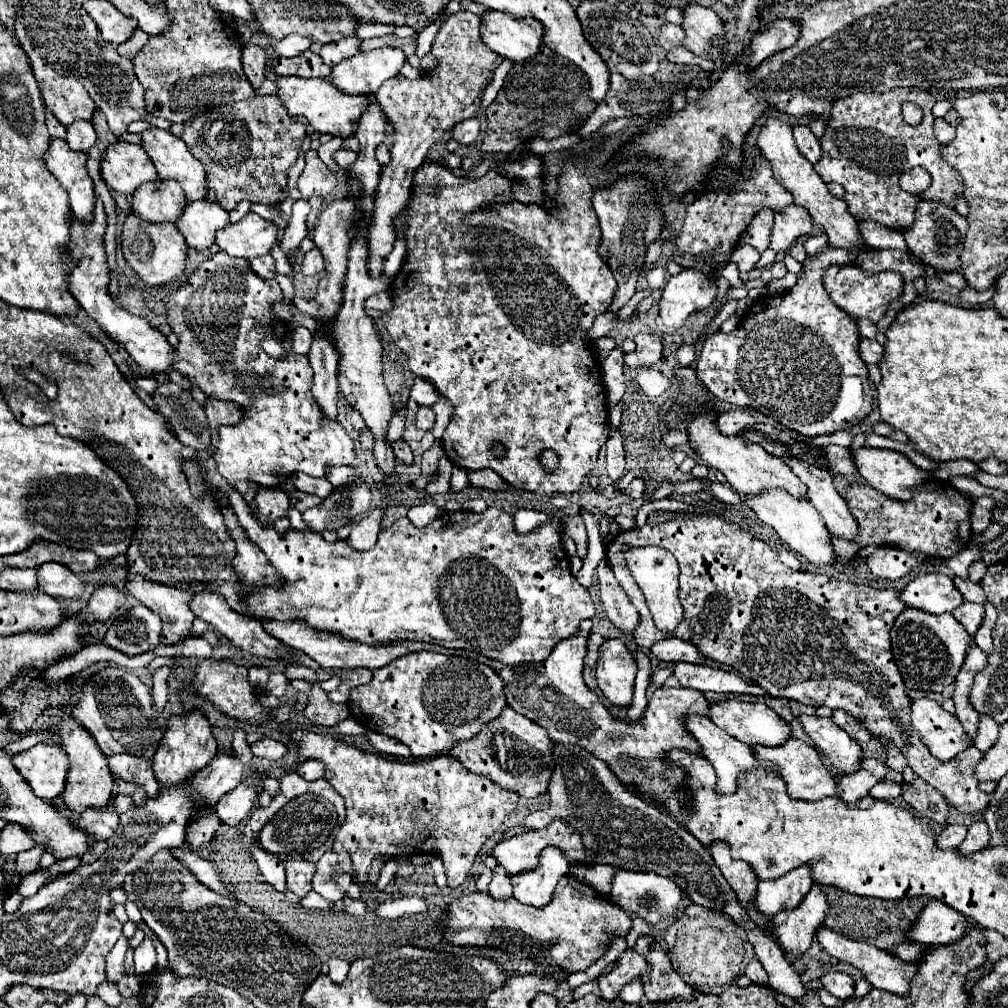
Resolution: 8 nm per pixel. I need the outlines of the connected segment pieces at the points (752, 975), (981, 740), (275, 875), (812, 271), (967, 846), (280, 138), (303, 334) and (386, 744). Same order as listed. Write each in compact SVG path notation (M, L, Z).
M753 957L751 961L749 961L749 965L745 967L745 975L753 981L753 983L763 983L763 985L767 985L767 973L765 973L765 969L763 969L763 965Z
M979 713L979 725L977 725L977 733L973 737L973 745L985 753L999 735L999 725L995 721L991 721L991 717L983 717L983 713Z
M257 843L251 847L251 853L253 853L253 859L259 865L259 871L267 879L267 883L271 883L277 891L285 891L285 867L283 867L283 861L279 857L275 857L275 853L263 851L261 845L257 845Z
M825 247L821 253L805 259L803 275L793 289L781 295L765 295L757 299L757 303L747 311L745 319L733 333L713 333L703 343L695 367L697 377L707 387L707 391L731 405L761 409L785 427L809 437L829 435L833 431L861 423L861 419L865 419L871 411L873 397L867 365L859 357L859 327L831 301L831 297L827 297L827 291L823 289L823 273L827 267L855 259L857 253L851 253L847 249L827 251Z
M975 821L971 827L969 827L969 833L965 837L965 841L959 845L959 853L967 855L967 853L973 853L973 851L979 851L979 849L985 849L989 847L989 839L991 839L991 833L985 825L985 821Z
M257 95L253 99L245 99L231 105L221 105L215 109L209 109L207 113L201 113L193 117L187 123L173 123L171 133L179 139L183 139L195 159L199 159L205 165L207 181L209 181L209 199L217 201L225 211L233 211L237 203L251 201L251 203L263 203L263 205L279 205L287 197L287 171L297 161L301 145L307 137L307 119L303 117L291 117L287 109L279 103L279 97L275 95Z
M297 327L297 329L293 331L293 351L307 355L309 345L311 345L311 339L313 339L313 333L311 333L309 329Z
M367 731L367 737L373 743L375 751L379 751L379 753L393 755L393 757L401 757L401 759L409 759L411 757L409 747L403 745L401 741L397 741L397 739L391 739L391 737L381 735L381 733L375 733L375 731Z

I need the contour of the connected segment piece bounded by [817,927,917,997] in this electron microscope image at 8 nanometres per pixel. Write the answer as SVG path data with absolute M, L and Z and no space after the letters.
M827 927L819 929L817 939L819 939L821 947L823 947L829 955L833 955L833 957L837 957L837 959L841 959L841 961L847 961L847 963L855 965L857 969L861 969L861 971L865 973L865 979L869 979L869 983L871 983L875 989L889 991L889 993L895 993L895 995L899 995L899 997L907 997L907 993L909 993L909 983L911 983L911 979L913 979L915 973L917 973L917 965L915 965L913 961L903 961L903 959L899 959L897 955L893 955L893 953L889 953L889 951L885 951L885 949L879 949L879 947L875 947L875 945L867 945L865 941L853 941L853 939L849 939L849 937L845 937L845 935L839 935L839 933L835 933L835 931L827 929Z

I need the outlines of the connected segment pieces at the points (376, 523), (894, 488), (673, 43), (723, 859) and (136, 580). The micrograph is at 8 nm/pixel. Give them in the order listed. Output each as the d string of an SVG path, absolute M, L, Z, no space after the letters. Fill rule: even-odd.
M375 507L371 509L349 533L347 541L353 549L357 551L367 551L375 545L377 541L377 535L381 531L381 521L383 521L383 515L385 515L385 509L383 507Z
M863 447L855 449L853 457L863 479L891 499L907 501L907 497L911 497L911 487L915 489L915 485L921 485L931 477L929 471L919 469L899 451Z
M665 23L661 29L659 29L659 43L665 51L671 51L671 49L677 49L677 47L683 47L683 29L679 25L673 25L673 23Z
M713 841L707 847L707 851L711 853L715 865L723 873L731 889L735 891L737 901L751 915L751 921L755 921L755 925L759 925L763 931L771 933L771 917L767 917L765 913L759 913L755 905L755 889L757 889L759 879L755 877L755 871L751 869L751 865L747 865L745 861L735 861L725 841Z
M133 577L127 581L125 589L143 605L147 605L151 611L159 613L163 621L161 631L161 643L165 645L177 645L191 637L191 625L195 615L189 609L189 601L193 593L157 585L153 581L147 581L143 577Z

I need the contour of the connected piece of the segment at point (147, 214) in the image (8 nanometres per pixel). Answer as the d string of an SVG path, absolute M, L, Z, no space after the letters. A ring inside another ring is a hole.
M159 181L139 187L131 197L131 207L139 219L155 225L177 223L187 207L187 199L175 181Z

